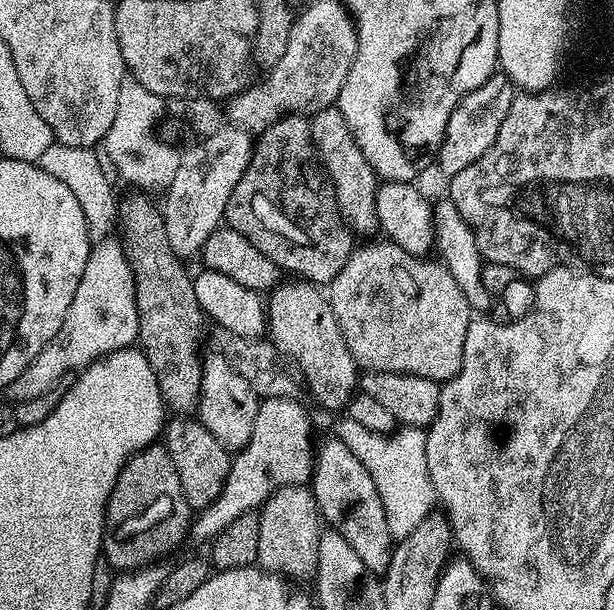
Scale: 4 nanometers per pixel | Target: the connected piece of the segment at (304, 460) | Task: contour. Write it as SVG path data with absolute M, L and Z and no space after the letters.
M273 397L263 399L257 409L257 421L253 421L253 434L249 437L249 445L245 445L239 451L234 452L229 469L229 477L213 505L204 507L191 520L189 528L190 538L210 541L222 533L226 527L233 525L237 517L241 517L247 511L255 511L262 508L263 502L277 489L282 487L302 487L310 484L311 475L315 472L316 444L311 444L311 419L307 416L305 408L299 404L298 398Z

